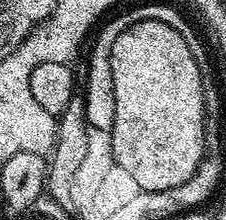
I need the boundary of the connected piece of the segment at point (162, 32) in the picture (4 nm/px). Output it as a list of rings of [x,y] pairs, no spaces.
[[[157,20],[130,25],[113,44],[111,68],[113,97],[117,97],[117,113],[113,116],[110,129],[115,167],[122,174],[133,177],[141,190],[152,193],[162,193],[165,189],[173,189],[189,181],[189,177],[197,173],[197,165],[201,165],[205,154],[206,139],[203,131],[206,113],[201,73],[198,72],[197,62],[184,38],[169,25]]]

